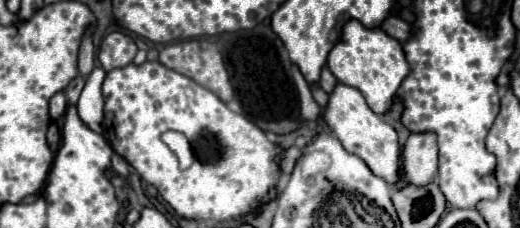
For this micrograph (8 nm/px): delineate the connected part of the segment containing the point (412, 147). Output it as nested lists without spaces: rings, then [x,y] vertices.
[[[431,132],[411,134],[401,152],[401,170],[409,184],[421,188],[437,178],[437,138]]]

